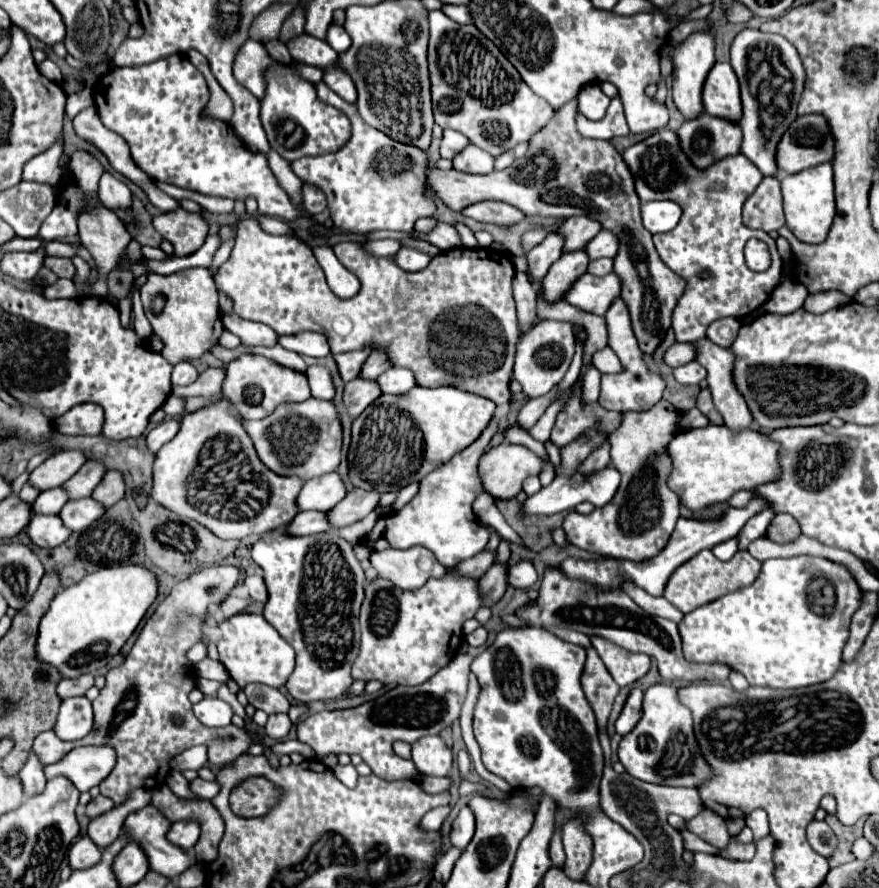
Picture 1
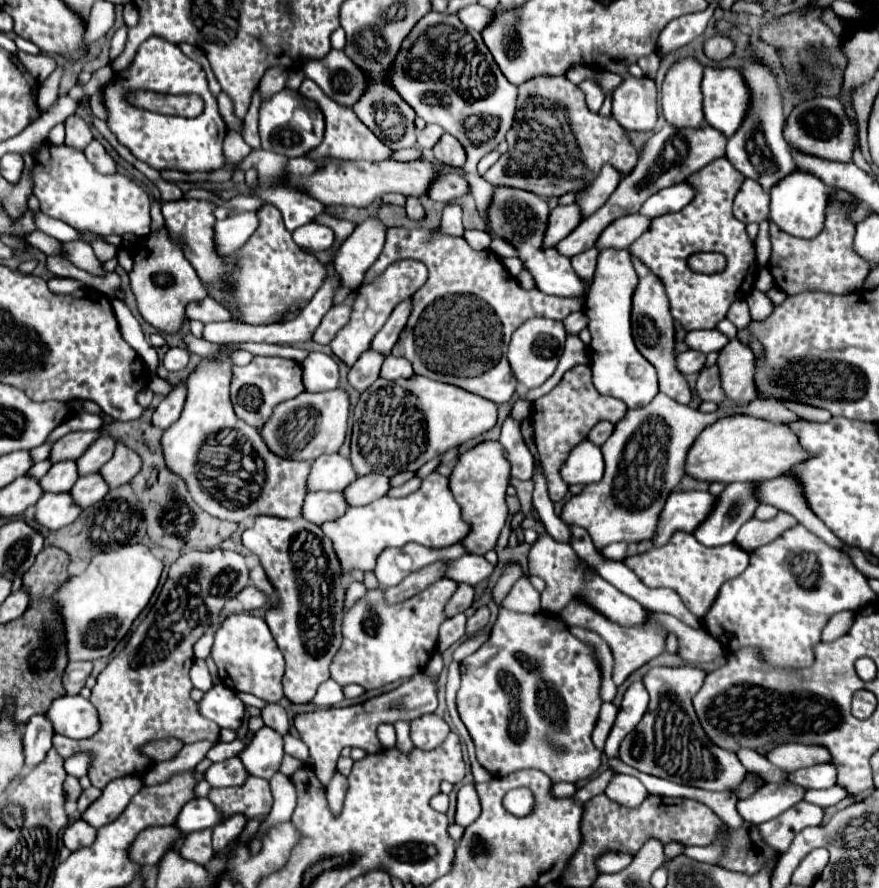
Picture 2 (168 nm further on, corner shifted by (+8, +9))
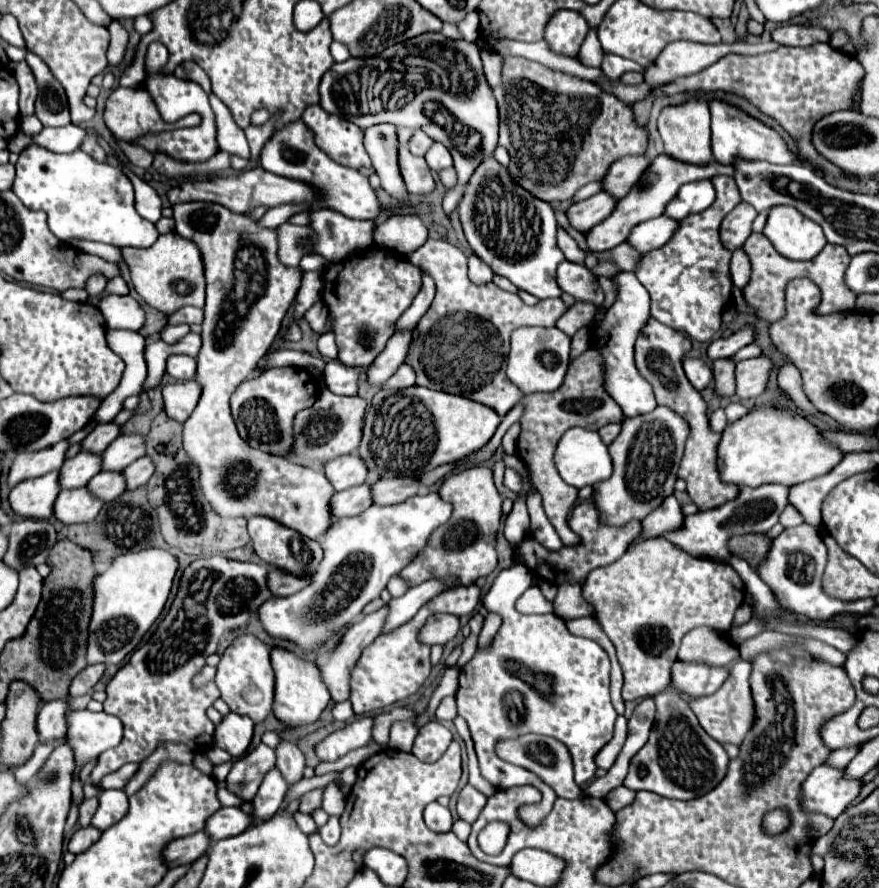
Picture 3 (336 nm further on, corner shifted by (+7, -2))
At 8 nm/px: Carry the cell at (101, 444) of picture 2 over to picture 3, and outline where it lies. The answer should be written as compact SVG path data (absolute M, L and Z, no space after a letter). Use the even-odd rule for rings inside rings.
M120 435L102 453L102 471L122 471L126 465L144 455L142 435Z

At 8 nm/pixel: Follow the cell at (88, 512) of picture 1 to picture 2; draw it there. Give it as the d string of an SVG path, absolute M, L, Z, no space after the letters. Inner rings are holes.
M99 472L79 476L75 486L71 488L71 496L81 508L89 508L89 506L97 504L107 492L109 492L109 486Z

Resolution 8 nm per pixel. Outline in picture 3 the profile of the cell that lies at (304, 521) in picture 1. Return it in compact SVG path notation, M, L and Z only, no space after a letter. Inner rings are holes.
M370 481L364 485L358 485L354 489L346 489L340 493L334 493L330 499L330 515L332 519L342 519L342 517L354 517L360 515L364 509L372 505L370 501Z

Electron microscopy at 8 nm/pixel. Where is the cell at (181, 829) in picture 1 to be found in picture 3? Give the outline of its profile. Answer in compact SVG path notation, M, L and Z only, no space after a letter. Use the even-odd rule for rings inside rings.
M222 807L206 821L204 831L212 841L220 841L242 833L246 827L250 827L250 821L252 819L238 807Z

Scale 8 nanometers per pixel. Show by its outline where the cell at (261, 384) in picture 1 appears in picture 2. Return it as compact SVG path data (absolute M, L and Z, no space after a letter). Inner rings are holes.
M255 356L255 360L247 366L233 366L233 380L231 380L231 402L235 414L247 422L249 426L261 430L261 426L271 418L273 408L297 394L305 392L301 382L301 364L287 358L269 358L269 356Z

